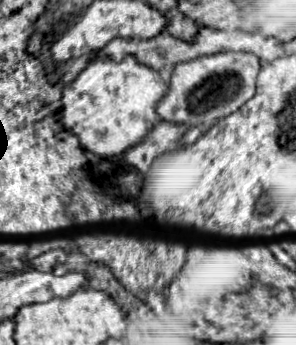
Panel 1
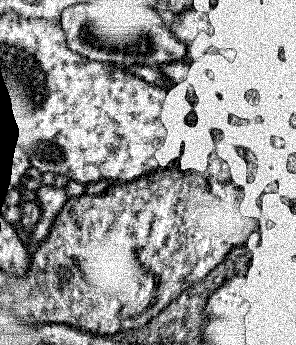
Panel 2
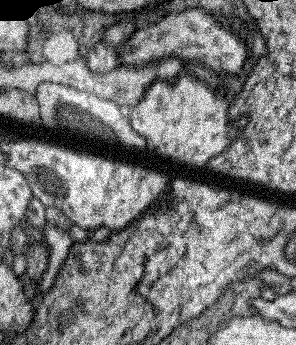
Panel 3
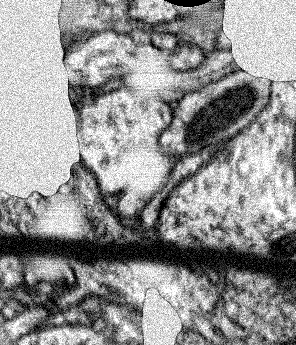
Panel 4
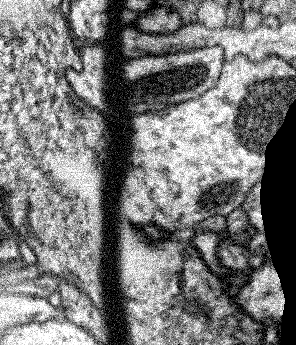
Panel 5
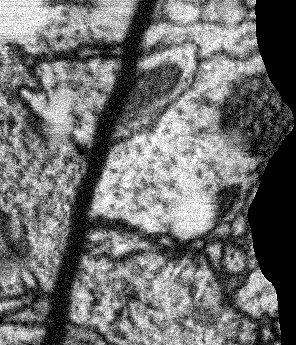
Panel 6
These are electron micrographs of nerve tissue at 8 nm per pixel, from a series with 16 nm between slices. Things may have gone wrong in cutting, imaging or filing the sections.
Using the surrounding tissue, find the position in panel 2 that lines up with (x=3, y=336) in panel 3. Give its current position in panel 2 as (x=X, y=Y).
(x=5, y=279)

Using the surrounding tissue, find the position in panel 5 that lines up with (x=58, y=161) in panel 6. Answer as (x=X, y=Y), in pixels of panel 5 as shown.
(x=87, y=137)

